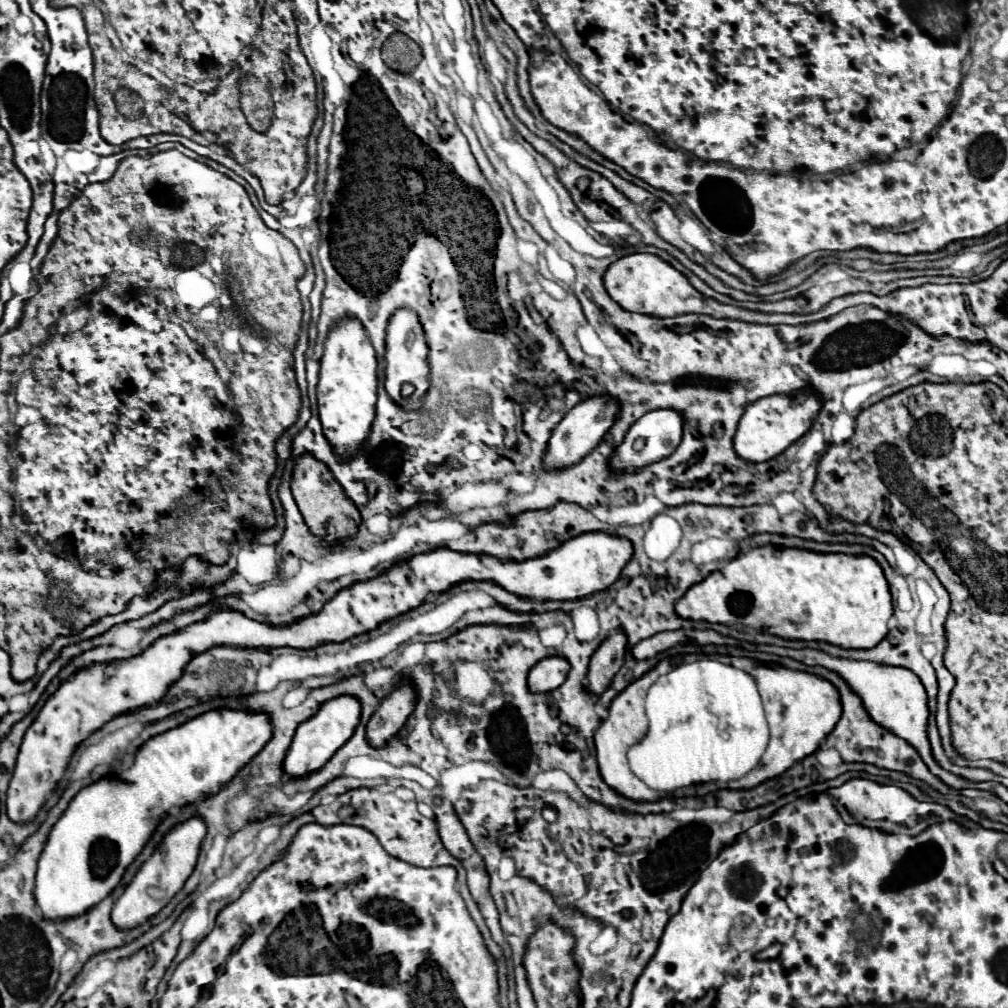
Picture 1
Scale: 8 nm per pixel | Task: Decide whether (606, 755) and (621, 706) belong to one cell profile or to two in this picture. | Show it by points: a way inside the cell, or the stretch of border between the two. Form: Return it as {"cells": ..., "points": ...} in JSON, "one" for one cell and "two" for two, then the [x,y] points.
{"cells":"one","points":[[615,738],[616,719]]}

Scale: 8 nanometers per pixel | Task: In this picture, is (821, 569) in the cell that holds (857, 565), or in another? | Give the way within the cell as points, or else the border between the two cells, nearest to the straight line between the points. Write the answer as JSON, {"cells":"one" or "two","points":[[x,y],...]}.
{"cells":"one","points":[[848,565]]}

